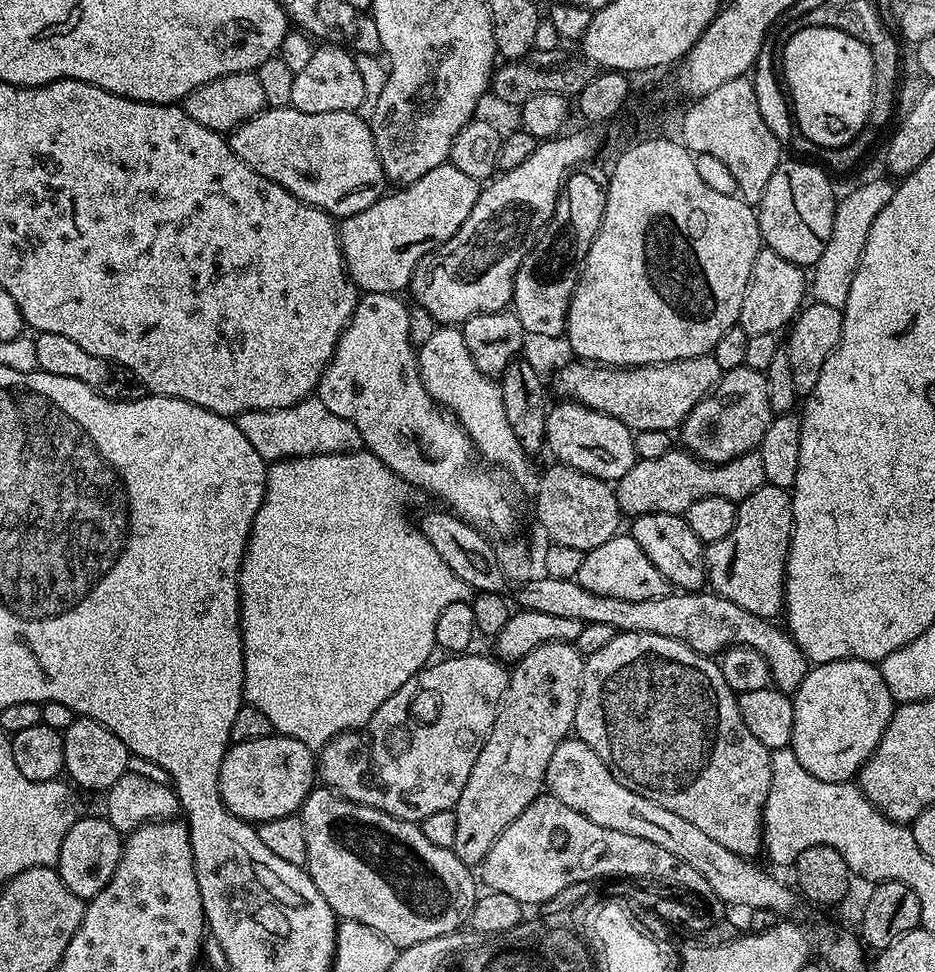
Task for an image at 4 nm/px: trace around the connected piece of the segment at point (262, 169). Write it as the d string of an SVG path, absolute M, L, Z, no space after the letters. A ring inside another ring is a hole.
M268 106L245 124L233 128L230 143L234 154L238 154L246 166L333 218L358 214L386 192L372 129L359 111L306 114L291 106Z

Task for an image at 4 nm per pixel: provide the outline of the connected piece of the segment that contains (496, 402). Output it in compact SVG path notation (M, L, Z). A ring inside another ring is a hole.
M438 326L426 342L419 345L418 359L420 362L420 377L430 394L430 398L436 401L441 408L455 416L457 422L466 430L468 437L472 439L472 447L477 453L485 456L483 459L489 465L495 466L499 471L507 474L521 489L523 487L528 494L535 494L540 485L538 472L532 469L529 453L522 450L518 438L514 438L514 430L510 430L510 422L506 419L506 406L502 406L502 390L495 379L486 377L478 366L474 366L474 358L470 358L470 350L466 350L466 338L463 331L456 326Z

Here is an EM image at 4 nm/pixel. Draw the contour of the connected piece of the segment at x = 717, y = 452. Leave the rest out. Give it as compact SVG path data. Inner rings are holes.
M735 368L723 373L716 387L686 414L678 429L678 440L705 464L725 464L735 456L759 449L762 434L766 434L766 426L770 426L773 415L764 373L753 368Z

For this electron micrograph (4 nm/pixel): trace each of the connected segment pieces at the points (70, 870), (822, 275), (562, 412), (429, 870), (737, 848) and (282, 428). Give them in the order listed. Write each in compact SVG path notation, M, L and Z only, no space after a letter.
M85 814L66 830L66 838L62 838L62 850L58 850L58 858L54 865L56 873L66 882L66 890L85 902L92 900L104 889L106 882L118 870L120 855L124 849L122 834L105 819L103 815Z
M891 179L888 180L868 180L865 184L858 185L853 192L839 197L834 226L830 230L830 242L826 242L822 258L818 258L818 262L810 269L810 296L815 303L841 310L846 306L846 298L850 298L850 282L862 258L866 238L870 238L870 226L874 226L874 218L882 214L882 206L890 202L896 189L896 184Z
M556 403L548 409L544 442L547 451L552 451L559 463L574 470L582 470L582 474L590 474L594 478L609 482L621 480L635 466L637 459L631 428L618 422L618 418L610 418L610 414L590 410L581 404Z
M327 786L313 787L311 794L304 799L304 805L301 806L298 815L300 821L306 826L306 871L309 878L314 882L314 886L318 886L318 890L322 893L322 898L326 898L326 902L330 902L330 906L336 911L340 920L362 922L362 926L370 926L370 930L382 934L391 944L396 945L397 949L403 950L414 946L418 942L426 942L426 938L438 938L455 932L463 925L460 924L463 920L465 923L469 919L472 905L478 897L477 881L474 879L473 869L469 865L463 864L452 853L452 849L434 846L434 842L429 842L426 834L422 834L419 823L403 820L402 818L394 818L382 810L371 808L365 804L355 804L352 800L346 800L343 796L336 795Z
M620 632L598 654L585 659L574 732L606 762L610 774L622 786L630 786L634 794L642 794L642 798L650 798L650 802L658 802L658 806L686 818L727 850L756 858L762 852L772 752L746 730L736 697L711 655L695 652L682 641L659 634Z
M318 396L300 400L290 407L244 412L235 417L235 422L254 450L268 462L294 456L315 456L318 453L359 451L363 447L358 428L346 418L331 413Z

